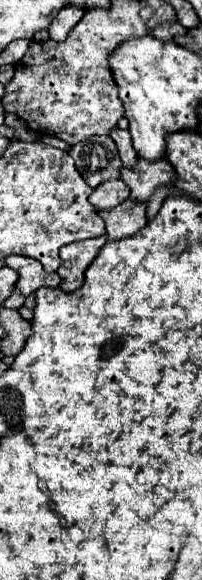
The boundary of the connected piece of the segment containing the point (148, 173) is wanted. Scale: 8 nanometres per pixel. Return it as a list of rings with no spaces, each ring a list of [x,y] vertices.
[[[139,158],[137,166],[133,170],[123,168],[121,170],[121,178],[123,182],[131,188],[131,200],[147,204],[151,194],[155,192],[155,188],[159,186],[167,186],[171,192],[175,192],[175,180],[177,174],[173,170],[173,166],[169,164],[169,160],[161,160],[157,164],[149,164],[145,160]]]

